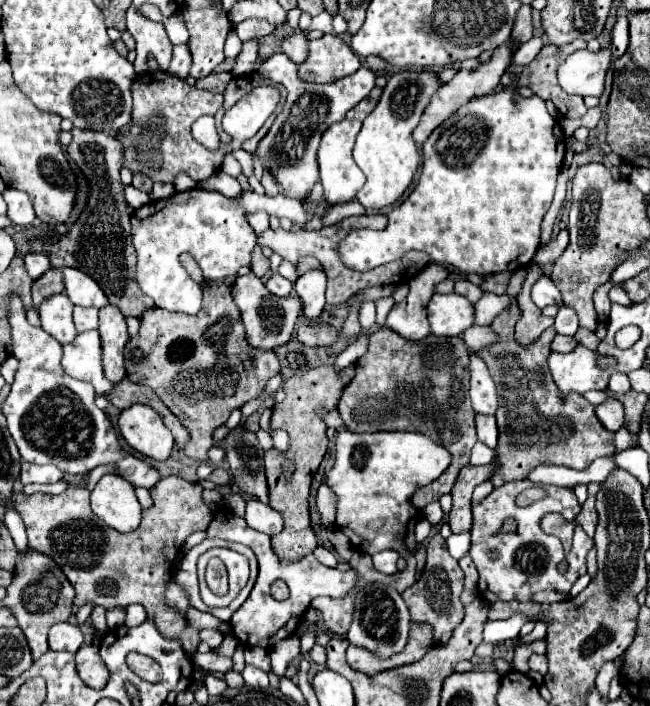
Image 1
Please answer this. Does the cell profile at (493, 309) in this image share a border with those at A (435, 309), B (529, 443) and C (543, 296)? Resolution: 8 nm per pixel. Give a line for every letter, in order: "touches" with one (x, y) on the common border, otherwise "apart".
A: touches (473, 314)
B: touches (501, 311)
C: apart

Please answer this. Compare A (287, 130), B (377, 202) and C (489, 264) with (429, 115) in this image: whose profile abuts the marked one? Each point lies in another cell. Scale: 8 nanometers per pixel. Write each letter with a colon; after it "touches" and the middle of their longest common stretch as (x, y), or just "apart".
A: apart
B: touches (422, 114)
C: touches (454, 114)

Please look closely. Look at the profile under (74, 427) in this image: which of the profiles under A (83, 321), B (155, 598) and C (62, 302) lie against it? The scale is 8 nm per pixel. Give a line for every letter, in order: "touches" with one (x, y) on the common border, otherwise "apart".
A: apart
B: touches (156, 484)
C: touches (51, 336)

